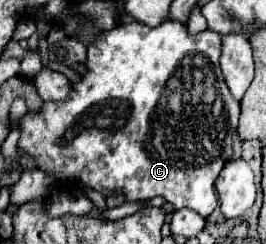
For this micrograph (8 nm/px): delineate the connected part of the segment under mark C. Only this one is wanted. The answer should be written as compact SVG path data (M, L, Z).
M166 19L164 23L160 23L154 29L144 29L144 25L136 25L136 21L132 21L132 23L120 23L110 31L102 31L92 41L92 45L88 45L88 57L84 63L86 73L82 73L78 81L70 81L70 95L62 101L44 101L44 105L38 111L28 111L26 115L22 115L18 119L18 127L20 127L18 149L22 153L28 153L34 159L36 169L48 173L54 179L60 179L66 185L78 183L82 187L100 191L104 195L120 191L124 195L126 203L162 197L170 205L174 205L174 209L188 207L188 209L194 209L196 213L200 213L202 217L208 217L218 205L214 181L216 181L218 173L224 169L224 165L232 159L232 135L236 133L238 117L240 117L240 101L236 101L232 97L232 93L228 91L218 59L220 59L220 35L218 33L206 29L202 33L190 37L182 23L170 21L170 19Z

